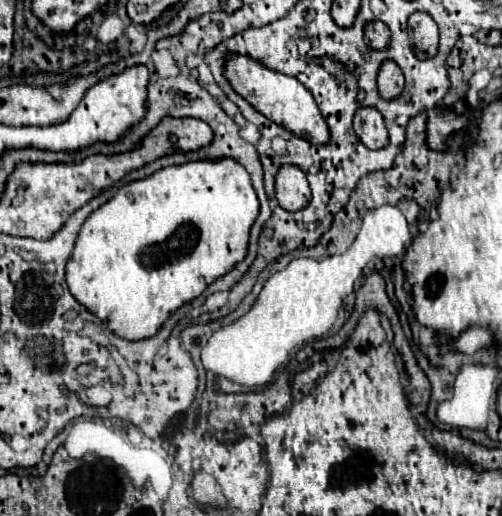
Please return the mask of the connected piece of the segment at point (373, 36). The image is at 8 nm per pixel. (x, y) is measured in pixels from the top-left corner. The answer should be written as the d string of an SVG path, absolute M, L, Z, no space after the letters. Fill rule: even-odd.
M369 21L365 25L365 43L371 49L385 49L389 45L389 27L383 21Z

